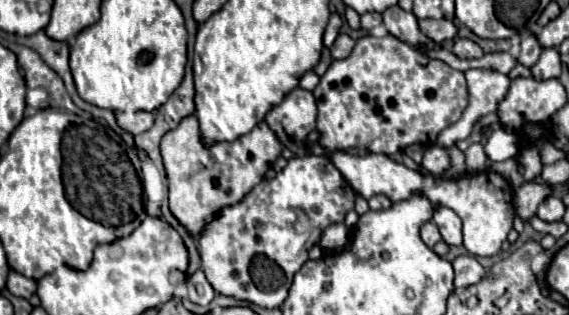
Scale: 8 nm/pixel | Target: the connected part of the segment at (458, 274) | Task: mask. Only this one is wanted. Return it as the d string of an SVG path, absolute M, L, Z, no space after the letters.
M461 255L453 261L453 269L455 269L455 287L469 287L481 281L481 277L485 275L485 269L479 265L479 261L471 255Z

